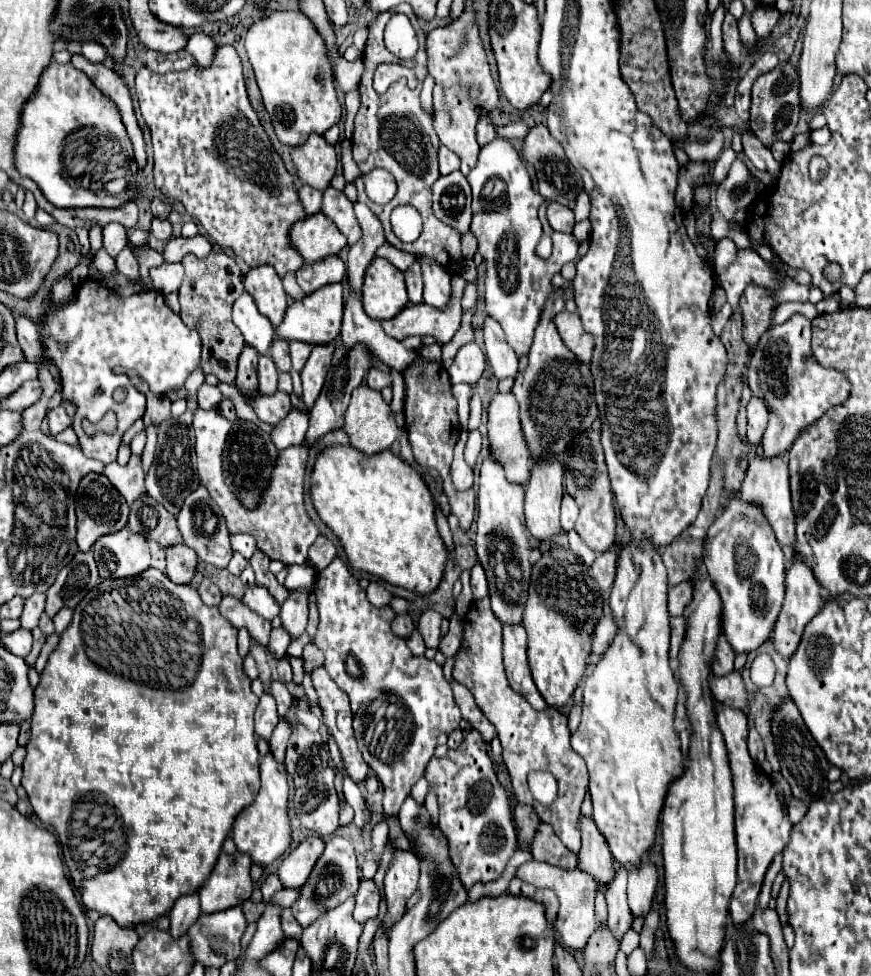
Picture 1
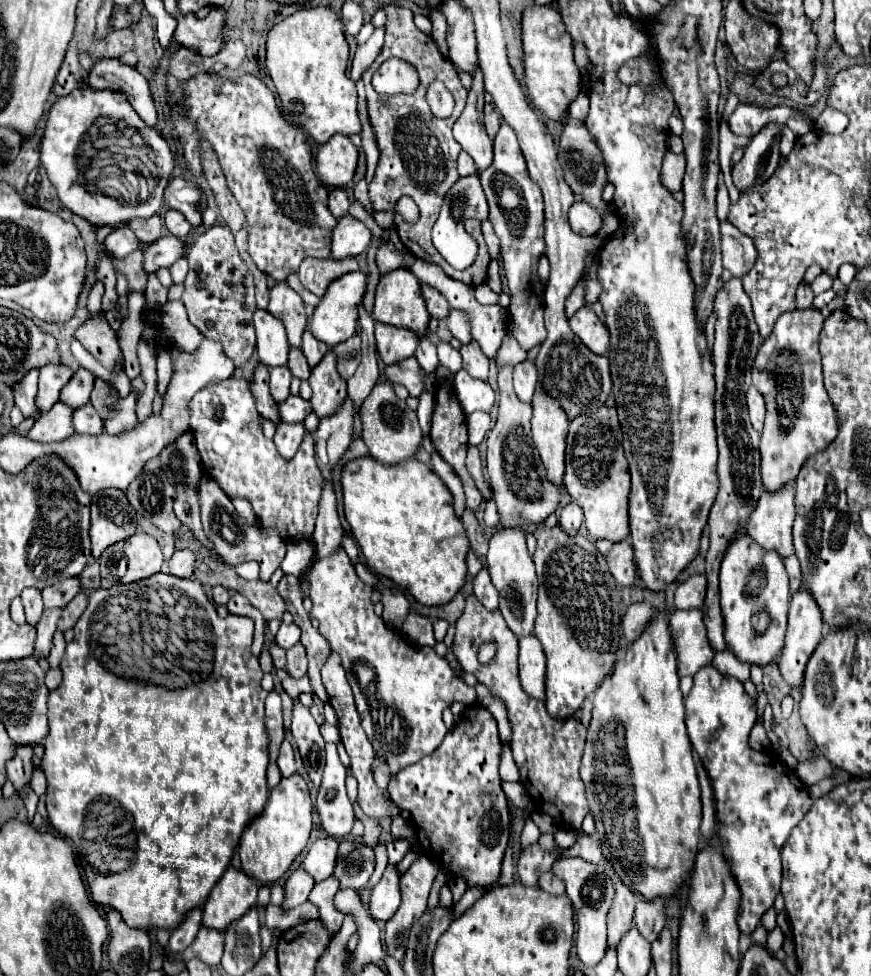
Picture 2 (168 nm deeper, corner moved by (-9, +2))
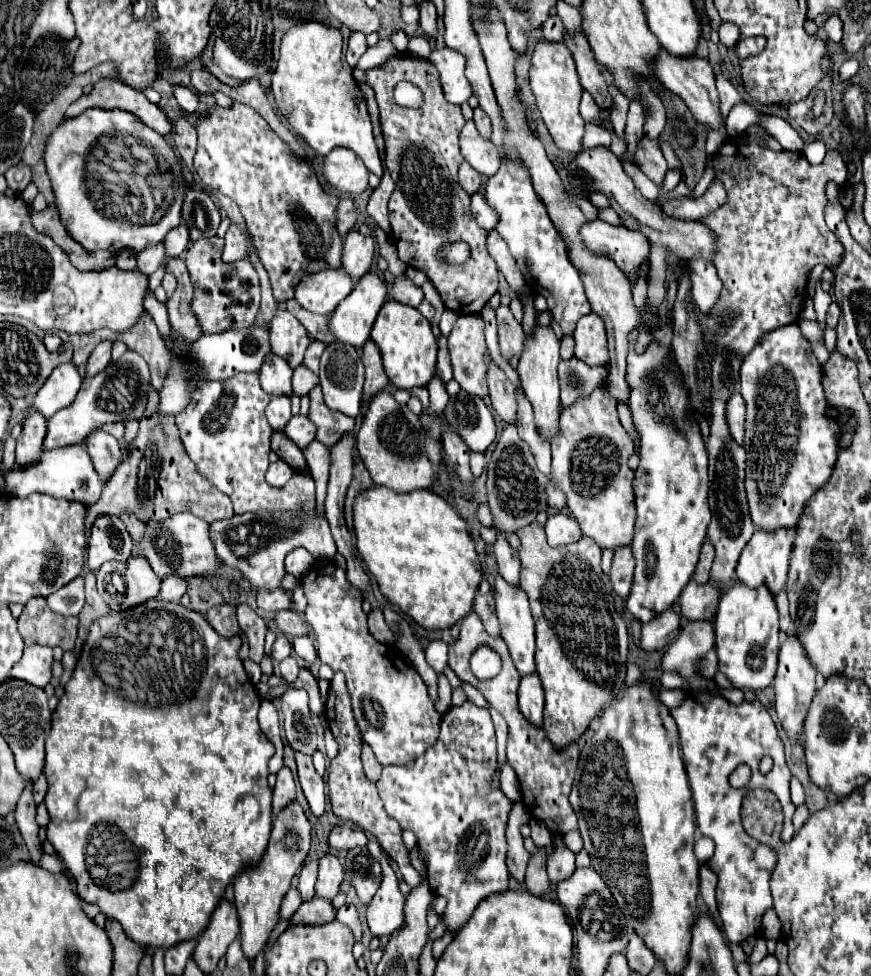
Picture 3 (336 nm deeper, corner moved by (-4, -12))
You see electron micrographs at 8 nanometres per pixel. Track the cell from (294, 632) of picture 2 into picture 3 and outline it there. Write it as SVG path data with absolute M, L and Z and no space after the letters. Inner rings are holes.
M279 634L275 644L273 644L273 648L271 648L271 660L273 662L281 662L287 656L291 656L291 642L283 634Z

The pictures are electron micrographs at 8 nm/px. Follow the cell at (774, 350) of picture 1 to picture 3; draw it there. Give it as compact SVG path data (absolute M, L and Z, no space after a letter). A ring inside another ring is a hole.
M789 324L789 326L781 326L779 330L773 330L771 334L767 334L767 338L763 338L763 342L759 342L759 346L755 346L755 350L751 350L749 356L743 358L743 368L741 368L741 394L747 402L747 426L745 426L745 450L747 450L747 478L745 478L745 490L747 490L747 498L749 498L749 508L751 508L751 518L755 522L755 526L771 532L777 530L781 526L795 526L799 520L799 514L807 502L807 498L811 498L811 494L823 486L823 482L827 482L827 478L833 472L835 466L835 458L837 458L837 432L839 432L839 424L827 416L827 402L823 400L823 388L819 382L819 370L821 364L815 358L809 342L803 338L801 330L797 324Z

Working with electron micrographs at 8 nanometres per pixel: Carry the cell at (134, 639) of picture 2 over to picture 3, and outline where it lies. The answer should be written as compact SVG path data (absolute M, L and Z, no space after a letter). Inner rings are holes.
M147 600L145 610L137 616L133 608L119 614L101 616L91 624L73 676L67 682L65 694L59 698L59 704L53 712L45 756L45 776L49 782L45 806L51 816L47 826L47 840L53 844L67 870L73 874L79 896L85 902L95 904L107 918L123 924L125 934L141 946L171 948L177 942L199 936L207 926L215 906L223 898L227 884L245 866L255 864L263 856L269 842L271 790L267 786L267 762L273 756L273 746L257 722L261 700L249 682L239 658L241 644L243 642L239 636L223 638L199 612L189 610L179 602L165 602L165 612L159 612L159 608Z

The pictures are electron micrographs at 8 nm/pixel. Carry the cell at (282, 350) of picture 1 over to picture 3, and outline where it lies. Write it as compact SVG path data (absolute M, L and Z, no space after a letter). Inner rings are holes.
M303 364L295 368L295 372L293 372L293 394L295 396L309 394L317 384L319 384L319 378L315 374L311 374L311 370L307 370Z

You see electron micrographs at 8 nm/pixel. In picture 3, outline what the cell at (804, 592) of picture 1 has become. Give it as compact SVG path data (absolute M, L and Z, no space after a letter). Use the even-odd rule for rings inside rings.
M785 634L785 638L783 638L773 688L777 694L777 716L783 724L783 728L789 732L789 736L795 738L803 730L803 720L807 716L809 704L811 704L813 694L815 694L815 666L809 662L809 656L803 650L797 634Z

